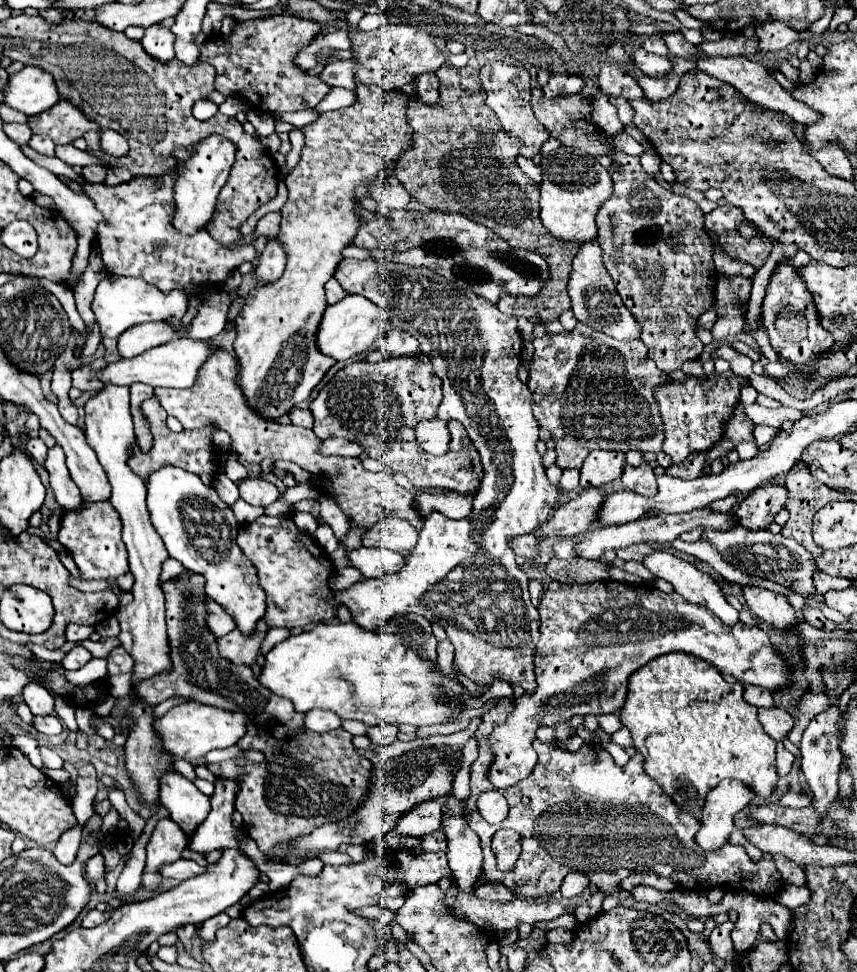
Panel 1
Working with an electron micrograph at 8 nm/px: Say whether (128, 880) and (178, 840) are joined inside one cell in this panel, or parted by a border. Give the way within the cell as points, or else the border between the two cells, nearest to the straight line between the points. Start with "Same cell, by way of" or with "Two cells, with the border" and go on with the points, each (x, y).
Two cells, with the border (142, 886), (142, 875), (147, 861), (147, 844), (149, 844), (151, 834), (153, 834), (153, 830), (155, 830), (159, 820), (170, 817)

